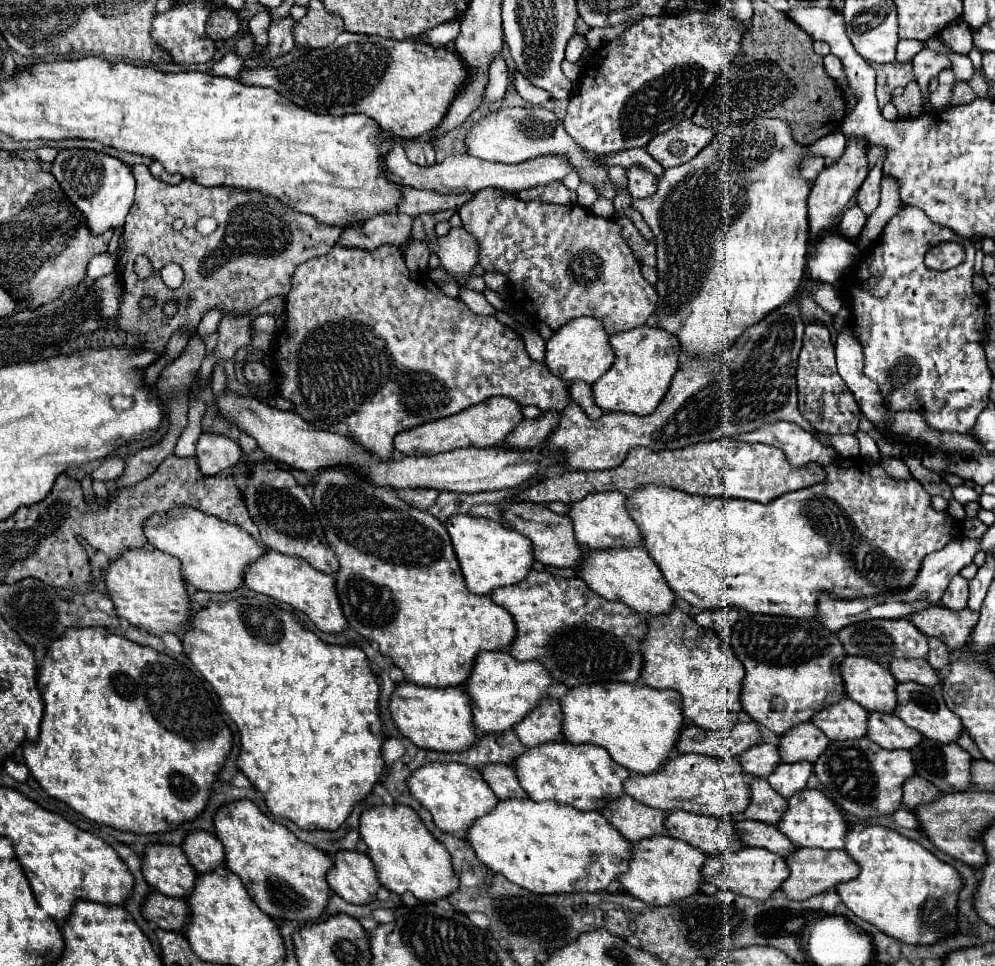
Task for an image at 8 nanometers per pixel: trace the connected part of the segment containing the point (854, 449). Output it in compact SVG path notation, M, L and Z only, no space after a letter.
M835 435L831 437L833 449L841 455L841 457L855 457L859 455L859 443L855 435Z

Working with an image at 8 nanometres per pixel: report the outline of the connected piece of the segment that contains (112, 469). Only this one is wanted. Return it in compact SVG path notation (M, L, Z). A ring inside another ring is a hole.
M111 457L107 461L103 461L99 465L99 469L93 471L93 479L99 479L99 481L111 481L115 479L117 475L121 475L125 471L125 465L127 465L127 459L125 457Z

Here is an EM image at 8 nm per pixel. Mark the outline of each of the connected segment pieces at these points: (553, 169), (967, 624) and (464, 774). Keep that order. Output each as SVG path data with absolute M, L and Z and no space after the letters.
M395 143L395 147L387 153L387 177L393 177L395 181L401 181L403 185L417 185L417 189L433 189L439 193L469 193L479 191L487 187L497 187L503 191L521 191L521 189L533 189L539 185L547 185L553 181L561 181L571 169L567 161L561 157L537 157L531 161L525 161L521 165L501 165L491 161L481 161L471 155L453 155L447 157L443 163L435 163L429 167L415 165L407 159L403 147Z
M933 605L911 615L913 625L917 625L921 633L925 633L927 637L939 637L949 649L961 649L969 641L977 619L979 613L973 613L971 609L951 611L943 605Z
M435 761L433 765L423 765L405 783L409 785L409 793L413 793L413 797L431 813L433 823L447 833L465 831L477 817L489 813L499 801L489 785L483 781L481 773L461 763Z

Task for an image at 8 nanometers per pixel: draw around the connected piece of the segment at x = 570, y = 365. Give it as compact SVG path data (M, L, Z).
M577 317L573 321L567 321L547 341L545 363L549 371L561 377L563 381L593 383L611 369L613 361L615 361L615 355L613 355L613 347L609 345L609 335L605 333L605 327L601 325L601 321L597 321L595 317Z

